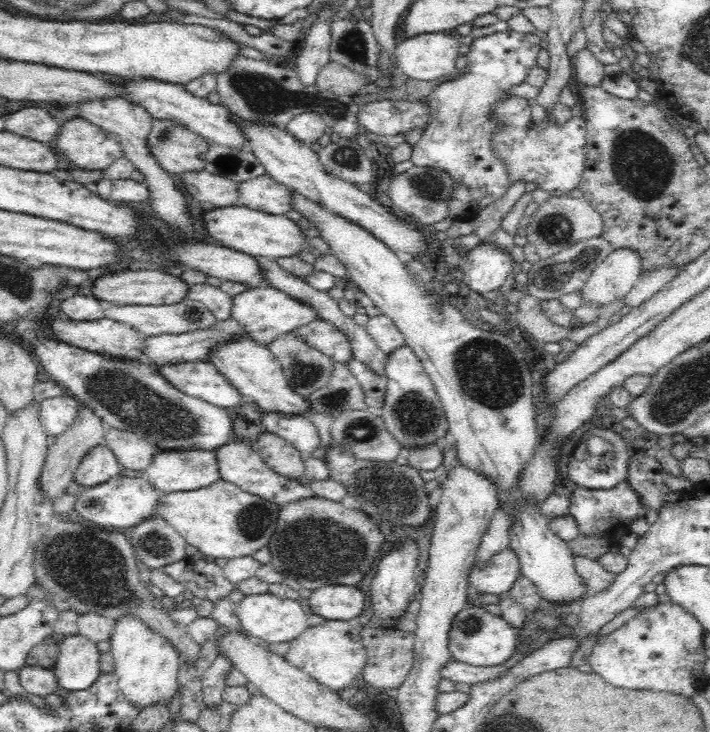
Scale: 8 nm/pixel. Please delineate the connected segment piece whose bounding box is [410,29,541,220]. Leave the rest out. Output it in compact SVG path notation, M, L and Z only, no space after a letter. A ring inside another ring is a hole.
M508 29L506 32L496 32L490 36L476 38L470 44L468 52L468 66L463 69L463 74L450 78L433 88L427 96L428 116L430 122L424 128L418 143L413 146L411 161L414 165L440 168L452 177L454 192L448 200L448 216L453 220L470 220L480 209L503 197L511 185L508 171L500 157L494 155L492 138L497 122L492 118L492 104L498 100L506 100L512 86L518 86L526 80L529 71L537 66L539 46L534 46L528 38L520 32Z

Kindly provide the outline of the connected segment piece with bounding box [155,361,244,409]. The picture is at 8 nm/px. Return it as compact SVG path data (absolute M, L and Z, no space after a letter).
M209 361L174 362L155 368L176 389L214 406L232 408L244 400L240 392Z

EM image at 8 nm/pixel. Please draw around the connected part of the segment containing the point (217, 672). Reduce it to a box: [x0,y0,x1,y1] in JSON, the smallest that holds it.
[203,654,233,708]

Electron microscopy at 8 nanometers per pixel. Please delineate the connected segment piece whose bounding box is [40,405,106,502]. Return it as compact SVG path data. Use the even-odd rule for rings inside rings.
M86 405L80 407L78 416L75 421L62 433L55 438L55 442L49 446L46 462L42 466L40 472L40 491L44 491L44 495L54 501L67 494L66 490L70 482L74 479L82 457L92 448L98 445L106 445L105 427L103 420L96 416L96 413Z

